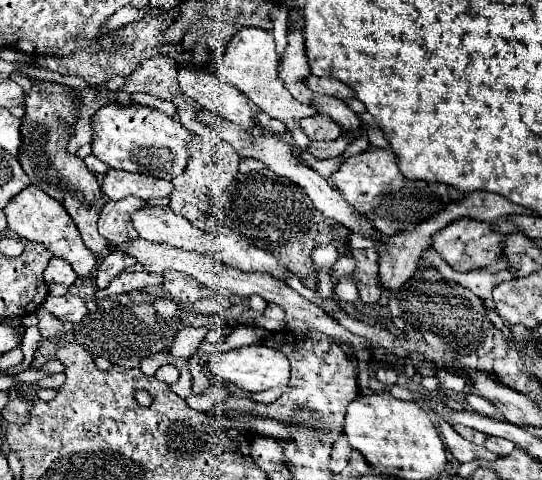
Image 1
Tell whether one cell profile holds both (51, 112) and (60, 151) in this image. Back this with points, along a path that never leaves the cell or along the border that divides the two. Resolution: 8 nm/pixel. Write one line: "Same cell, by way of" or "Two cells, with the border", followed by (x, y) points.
Same cell, by way of (56, 148)

